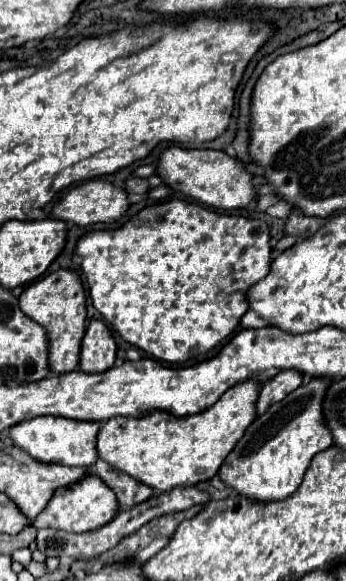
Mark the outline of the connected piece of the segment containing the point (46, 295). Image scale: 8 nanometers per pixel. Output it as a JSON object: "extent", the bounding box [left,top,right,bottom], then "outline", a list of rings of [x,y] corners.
{"extent":[19,270,87,374],"outline":[[[55,270],[47,274],[41,280],[35,280],[29,284],[21,298],[19,306],[21,310],[31,316],[37,324],[47,328],[49,334],[49,364],[51,372],[63,374],[71,372],[79,364],[79,352],[81,352],[81,340],[85,336],[85,322],[87,322],[87,298],[85,298],[85,288],[81,282],[81,276],[75,270]]]}

